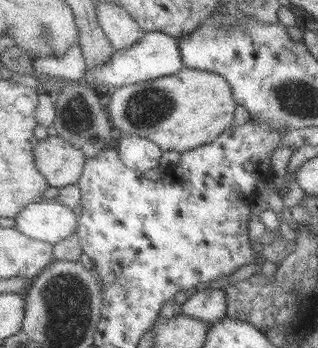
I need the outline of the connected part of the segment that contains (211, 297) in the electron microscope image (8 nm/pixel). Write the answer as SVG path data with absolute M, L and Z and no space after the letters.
M206 288L198 293L189 293L180 300L182 310L181 314L191 316L197 320L203 320L204 322L212 324L228 316L227 303L228 298L225 290Z

